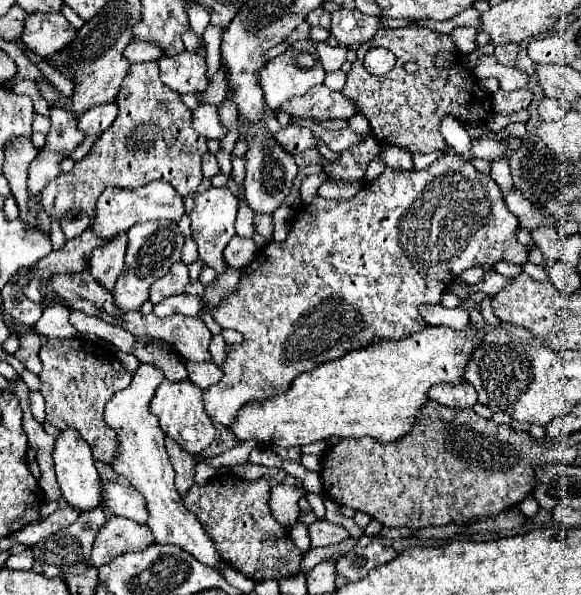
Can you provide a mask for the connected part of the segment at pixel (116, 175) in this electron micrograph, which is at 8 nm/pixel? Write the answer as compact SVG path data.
M157 61L131 65L115 101L119 115L91 147L89 155L43 189L43 205L49 217L63 219L71 213L85 213L93 219L99 193L105 187L139 189L151 181L165 181L181 197L187 197L203 181L201 157L209 151L209 139L191 127L191 109L181 101L179 93L163 85Z

